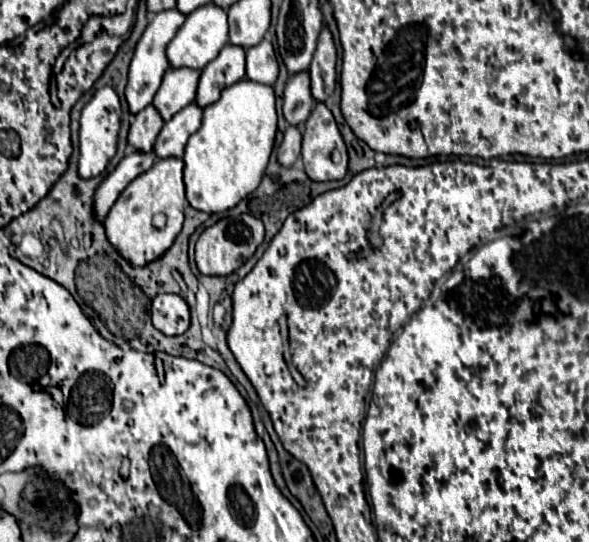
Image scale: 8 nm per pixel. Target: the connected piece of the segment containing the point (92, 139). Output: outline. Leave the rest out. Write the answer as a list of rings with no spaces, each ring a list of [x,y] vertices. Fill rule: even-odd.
[[[109,86],[99,88],[89,100],[89,104],[81,110],[79,124],[81,124],[79,128],[79,154],[81,156],[77,162],[77,174],[79,178],[87,180],[87,178],[99,176],[107,168],[109,160],[115,156],[115,150],[117,150],[117,134],[121,126],[121,104],[115,90]]]

